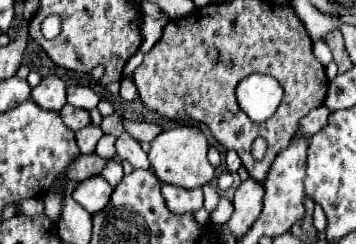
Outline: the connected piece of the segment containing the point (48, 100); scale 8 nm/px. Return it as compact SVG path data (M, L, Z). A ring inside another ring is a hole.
M46 76L32 88L32 100L44 110L60 110L66 104L66 84L58 76Z

